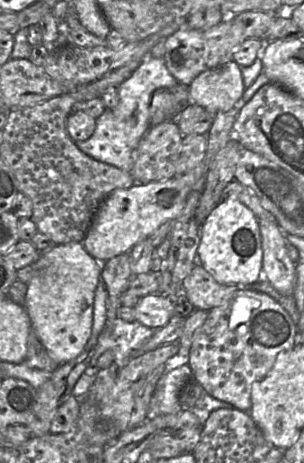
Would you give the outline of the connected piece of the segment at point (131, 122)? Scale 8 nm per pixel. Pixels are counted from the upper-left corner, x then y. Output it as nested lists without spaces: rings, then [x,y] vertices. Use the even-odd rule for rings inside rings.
[[[147,53],[133,74],[117,86],[118,103],[115,107],[106,108],[96,118],[94,133],[85,141],[79,141],[76,146],[93,159],[115,166],[125,171],[131,171],[132,152],[141,137],[149,129],[150,104],[155,91],[174,87],[178,81],[168,71],[164,58],[156,58]]]

